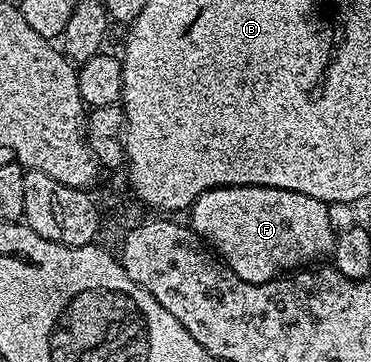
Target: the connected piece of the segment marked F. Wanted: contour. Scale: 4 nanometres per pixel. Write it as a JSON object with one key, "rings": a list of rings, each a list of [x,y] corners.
{"rings":[[[240,185],[239,187],[219,187],[211,191],[203,191],[203,195],[199,195],[199,199],[195,199],[195,203],[189,206],[187,210],[187,224],[212,252],[224,261],[225,266],[231,271],[235,271],[235,275],[239,275],[239,279],[243,279],[247,283],[267,283],[274,277],[288,275],[294,271],[300,270],[302,267],[312,266],[320,257],[328,258],[333,252],[333,243],[335,235],[331,231],[331,222],[327,220],[327,204],[319,199],[311,199],[311,195],[299,195],[295,191],[287,191],[286,189],[272,189],[271,187],[263,187],[262,185]]]}

